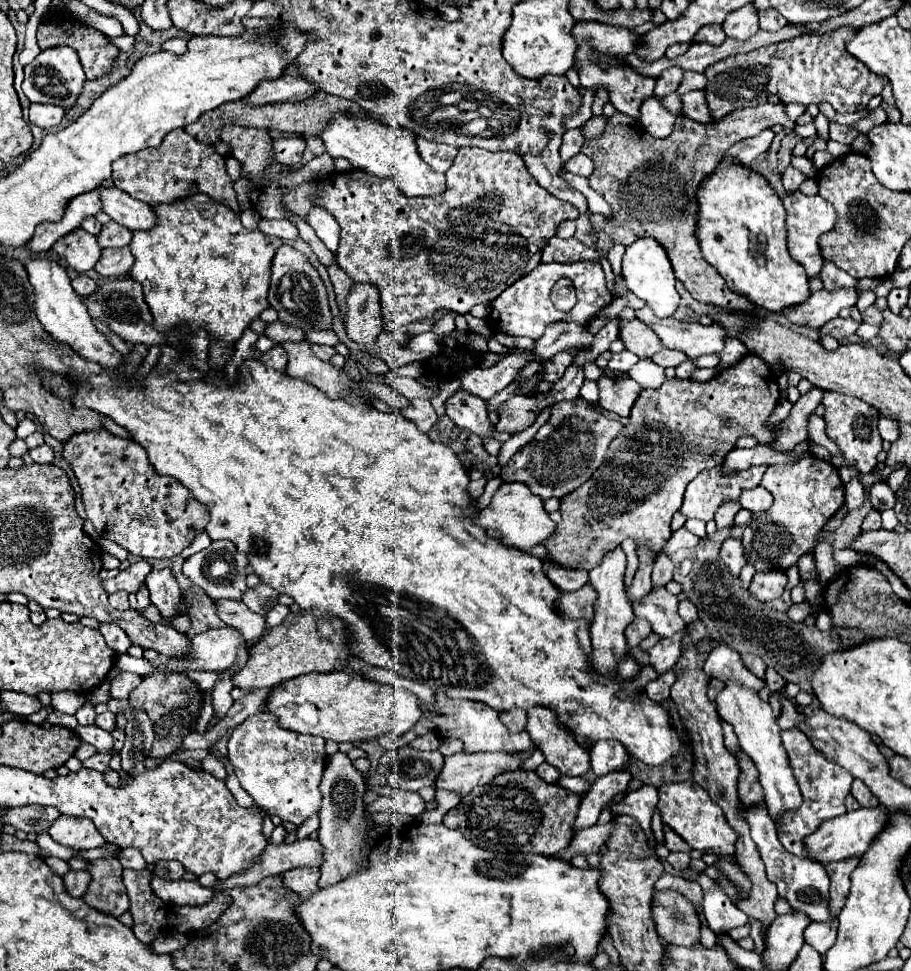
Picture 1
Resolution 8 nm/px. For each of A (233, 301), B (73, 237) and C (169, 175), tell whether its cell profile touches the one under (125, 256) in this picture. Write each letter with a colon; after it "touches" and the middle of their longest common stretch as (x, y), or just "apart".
A: touches (133, 259)
B: touches (99, 258)
C: apart

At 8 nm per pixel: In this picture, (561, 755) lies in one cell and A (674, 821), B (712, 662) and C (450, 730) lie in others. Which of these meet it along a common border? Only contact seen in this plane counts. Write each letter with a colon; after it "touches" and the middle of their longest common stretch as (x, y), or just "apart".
A: apart
B: apart
C: touches (530, 737)

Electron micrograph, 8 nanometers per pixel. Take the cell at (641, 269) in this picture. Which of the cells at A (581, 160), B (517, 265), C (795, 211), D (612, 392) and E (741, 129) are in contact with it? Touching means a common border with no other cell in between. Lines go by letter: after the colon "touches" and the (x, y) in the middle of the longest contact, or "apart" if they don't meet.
A: apart
B: apart
C: apart
D: apart
E: touches (662, 247)

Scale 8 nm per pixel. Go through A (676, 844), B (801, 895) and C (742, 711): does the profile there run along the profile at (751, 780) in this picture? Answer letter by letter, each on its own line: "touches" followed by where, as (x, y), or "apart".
A: apart
B: touches (755, 805)
C: touches (757, 772)

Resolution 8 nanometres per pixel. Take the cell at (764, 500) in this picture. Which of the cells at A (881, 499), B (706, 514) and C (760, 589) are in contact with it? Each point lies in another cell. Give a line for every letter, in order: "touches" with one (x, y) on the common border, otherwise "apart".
A: apart
B: touches (747, 489)
C: apart

